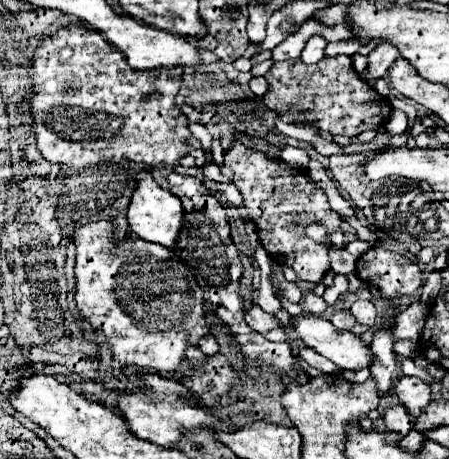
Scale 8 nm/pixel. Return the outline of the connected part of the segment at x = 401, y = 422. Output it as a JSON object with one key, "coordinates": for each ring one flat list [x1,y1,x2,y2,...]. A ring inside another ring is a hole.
{"coordinates":[[394,405,394,407,386,409,384,425,388,427,388,431,396,431,404,437,414,427,414,417,408,413,408,409,404,405]]}

